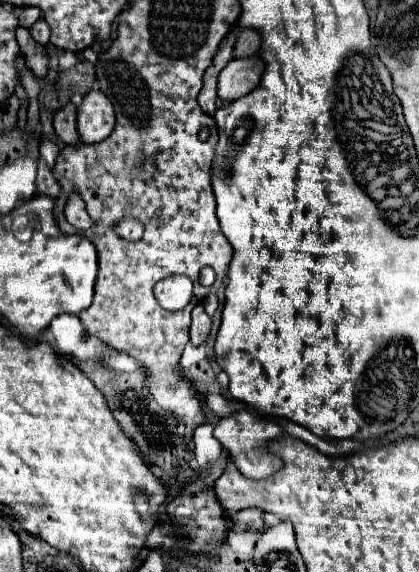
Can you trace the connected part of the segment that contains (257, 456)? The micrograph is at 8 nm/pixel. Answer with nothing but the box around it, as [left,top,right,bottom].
[214,410,284,480]

